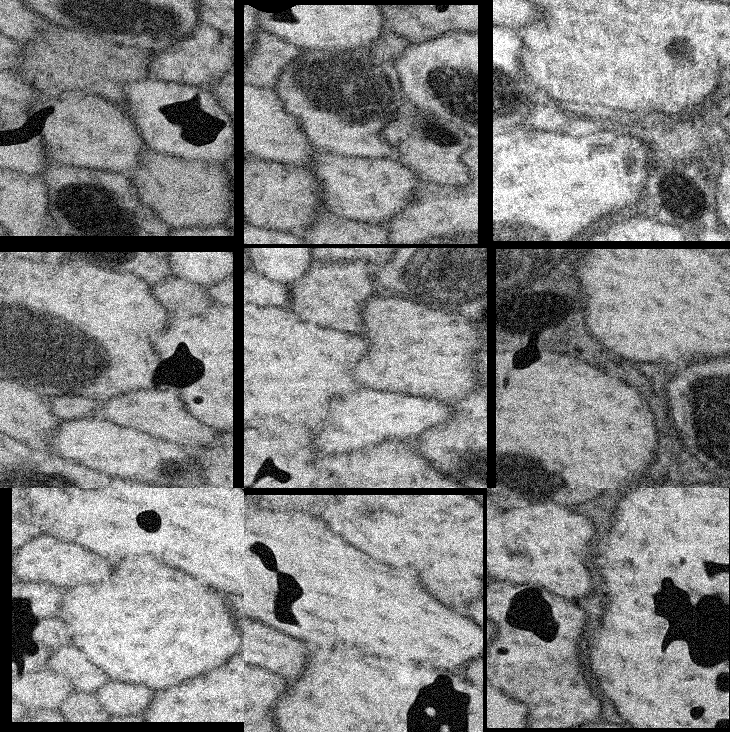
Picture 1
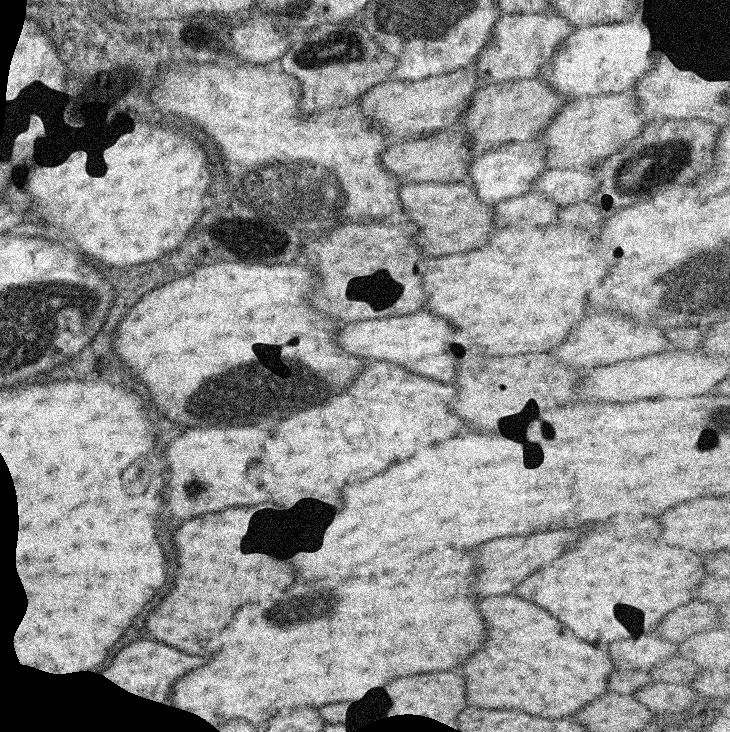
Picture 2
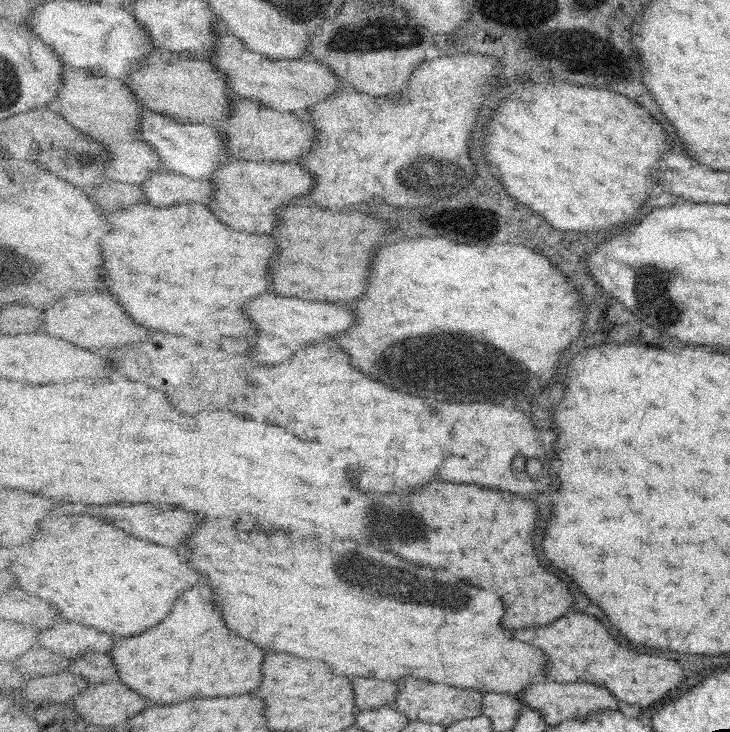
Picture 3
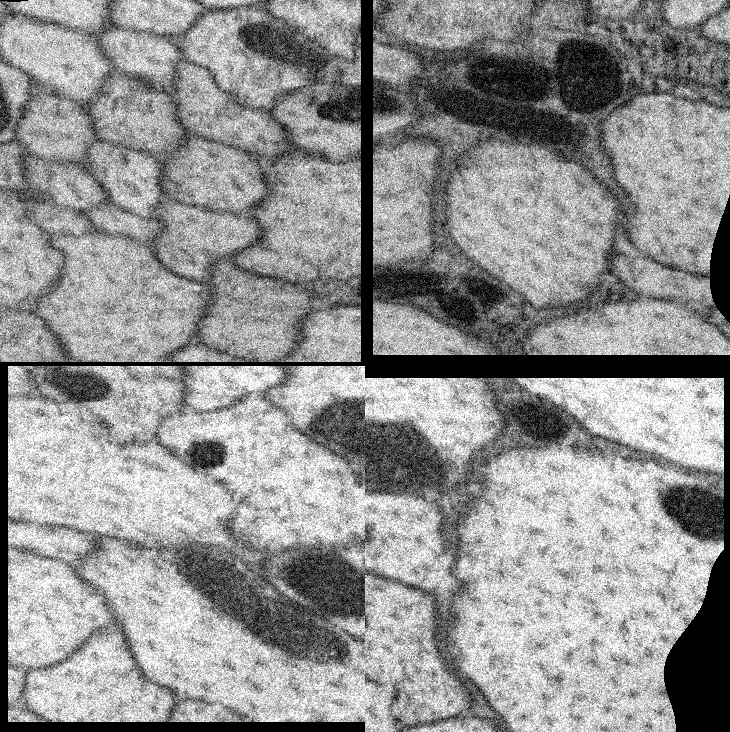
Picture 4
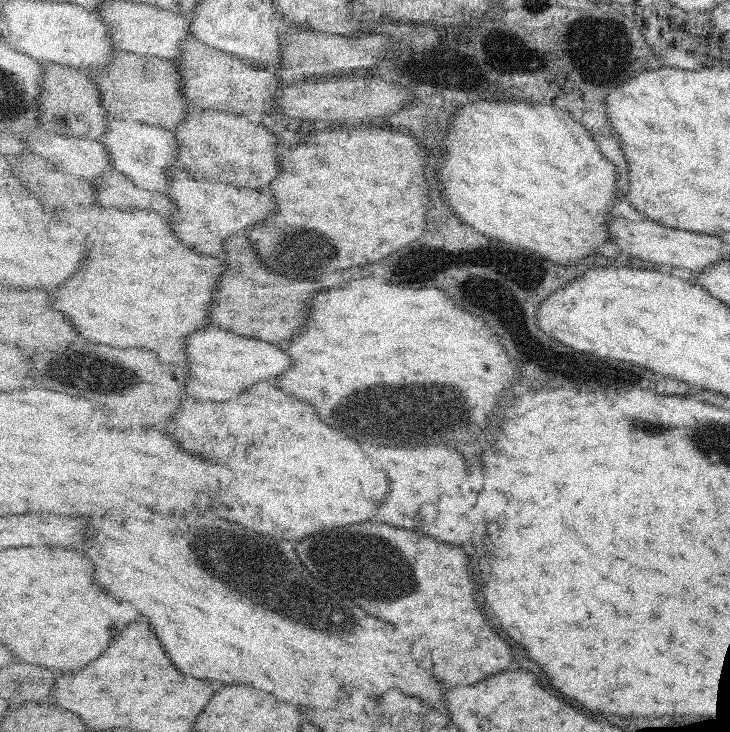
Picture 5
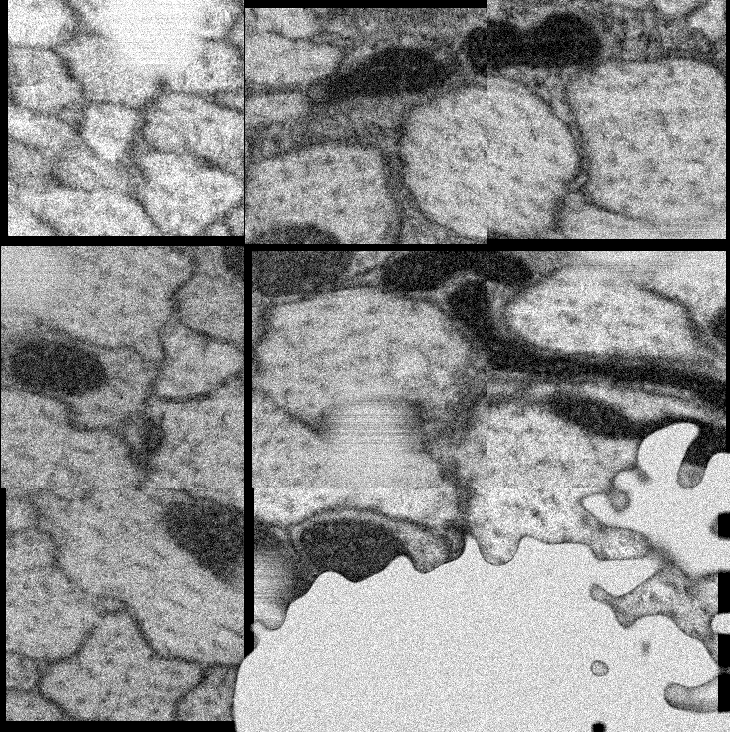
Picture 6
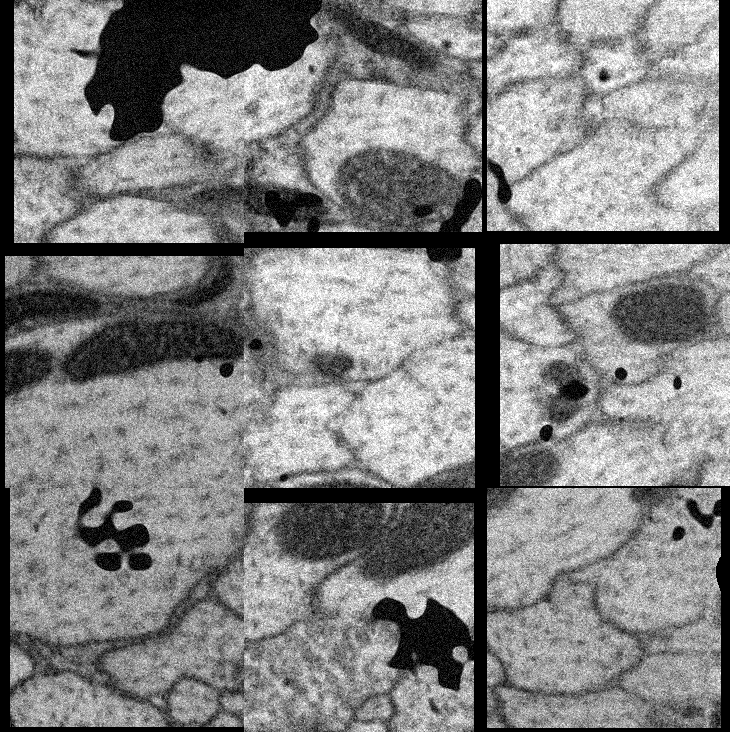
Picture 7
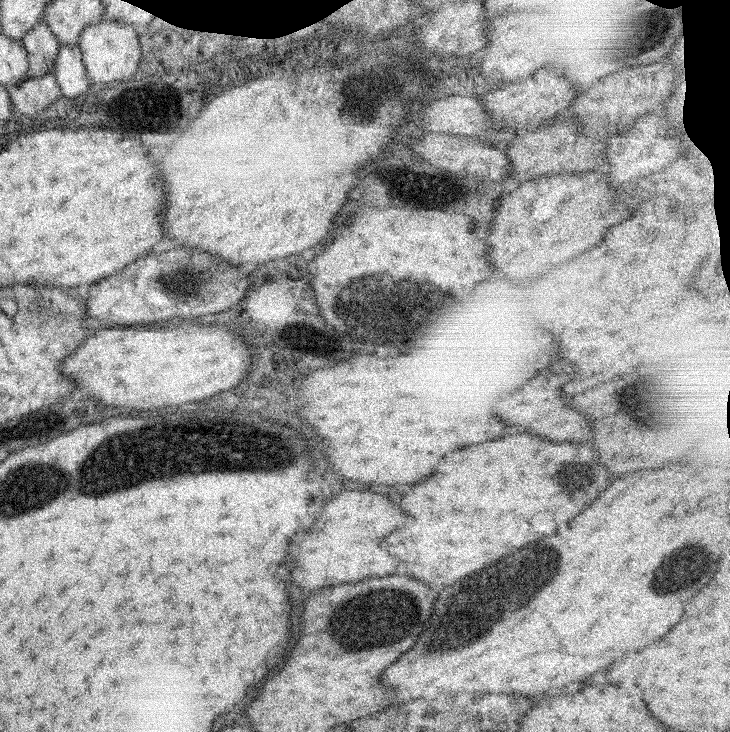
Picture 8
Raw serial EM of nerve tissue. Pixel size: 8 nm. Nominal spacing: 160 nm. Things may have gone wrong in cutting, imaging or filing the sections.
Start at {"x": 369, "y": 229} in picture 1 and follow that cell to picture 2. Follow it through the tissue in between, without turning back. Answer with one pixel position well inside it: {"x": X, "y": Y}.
{"x": 443, "y": 159}

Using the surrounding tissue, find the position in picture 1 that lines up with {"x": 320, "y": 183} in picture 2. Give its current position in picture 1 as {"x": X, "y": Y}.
{"x": 426, "y": 260}

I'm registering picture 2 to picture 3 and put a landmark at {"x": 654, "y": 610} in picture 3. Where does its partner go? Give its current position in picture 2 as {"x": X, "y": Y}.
{"x": 90, "y": 634}

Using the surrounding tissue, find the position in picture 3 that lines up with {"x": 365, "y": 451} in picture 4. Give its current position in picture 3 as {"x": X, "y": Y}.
{"x": 411, "y": 362}

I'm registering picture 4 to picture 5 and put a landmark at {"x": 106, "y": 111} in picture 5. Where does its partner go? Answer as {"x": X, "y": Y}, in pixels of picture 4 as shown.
{"x": 62, "y": 121}

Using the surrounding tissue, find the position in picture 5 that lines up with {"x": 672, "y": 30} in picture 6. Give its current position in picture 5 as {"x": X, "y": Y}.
{"x": 677, "y": 35}

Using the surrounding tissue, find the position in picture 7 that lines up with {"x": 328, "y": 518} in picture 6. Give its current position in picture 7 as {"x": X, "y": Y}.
{"x": 339, "y": 478}

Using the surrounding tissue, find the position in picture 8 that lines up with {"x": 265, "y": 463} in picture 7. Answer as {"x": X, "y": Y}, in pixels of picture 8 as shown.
{"x": 280, "y": 578}

